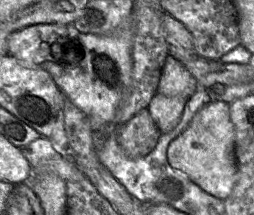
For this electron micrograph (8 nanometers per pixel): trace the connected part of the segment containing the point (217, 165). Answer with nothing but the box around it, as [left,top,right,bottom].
[169,100,237,199]

